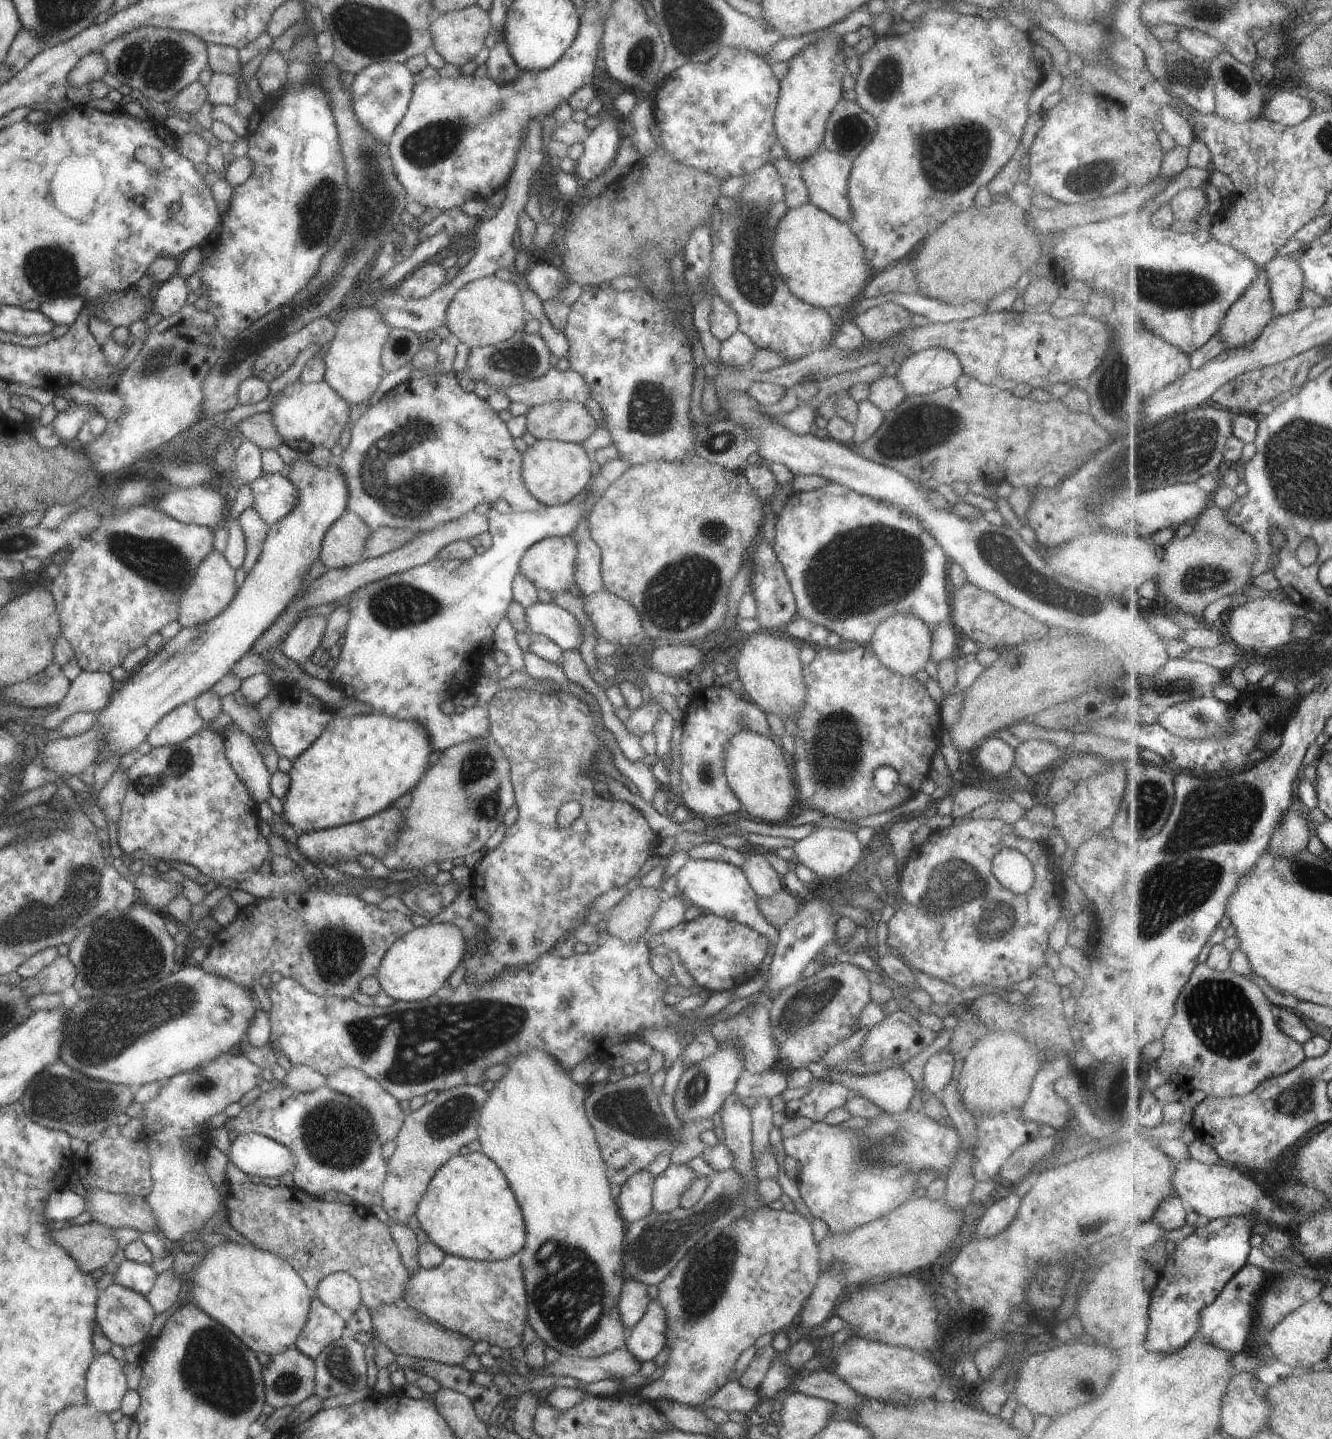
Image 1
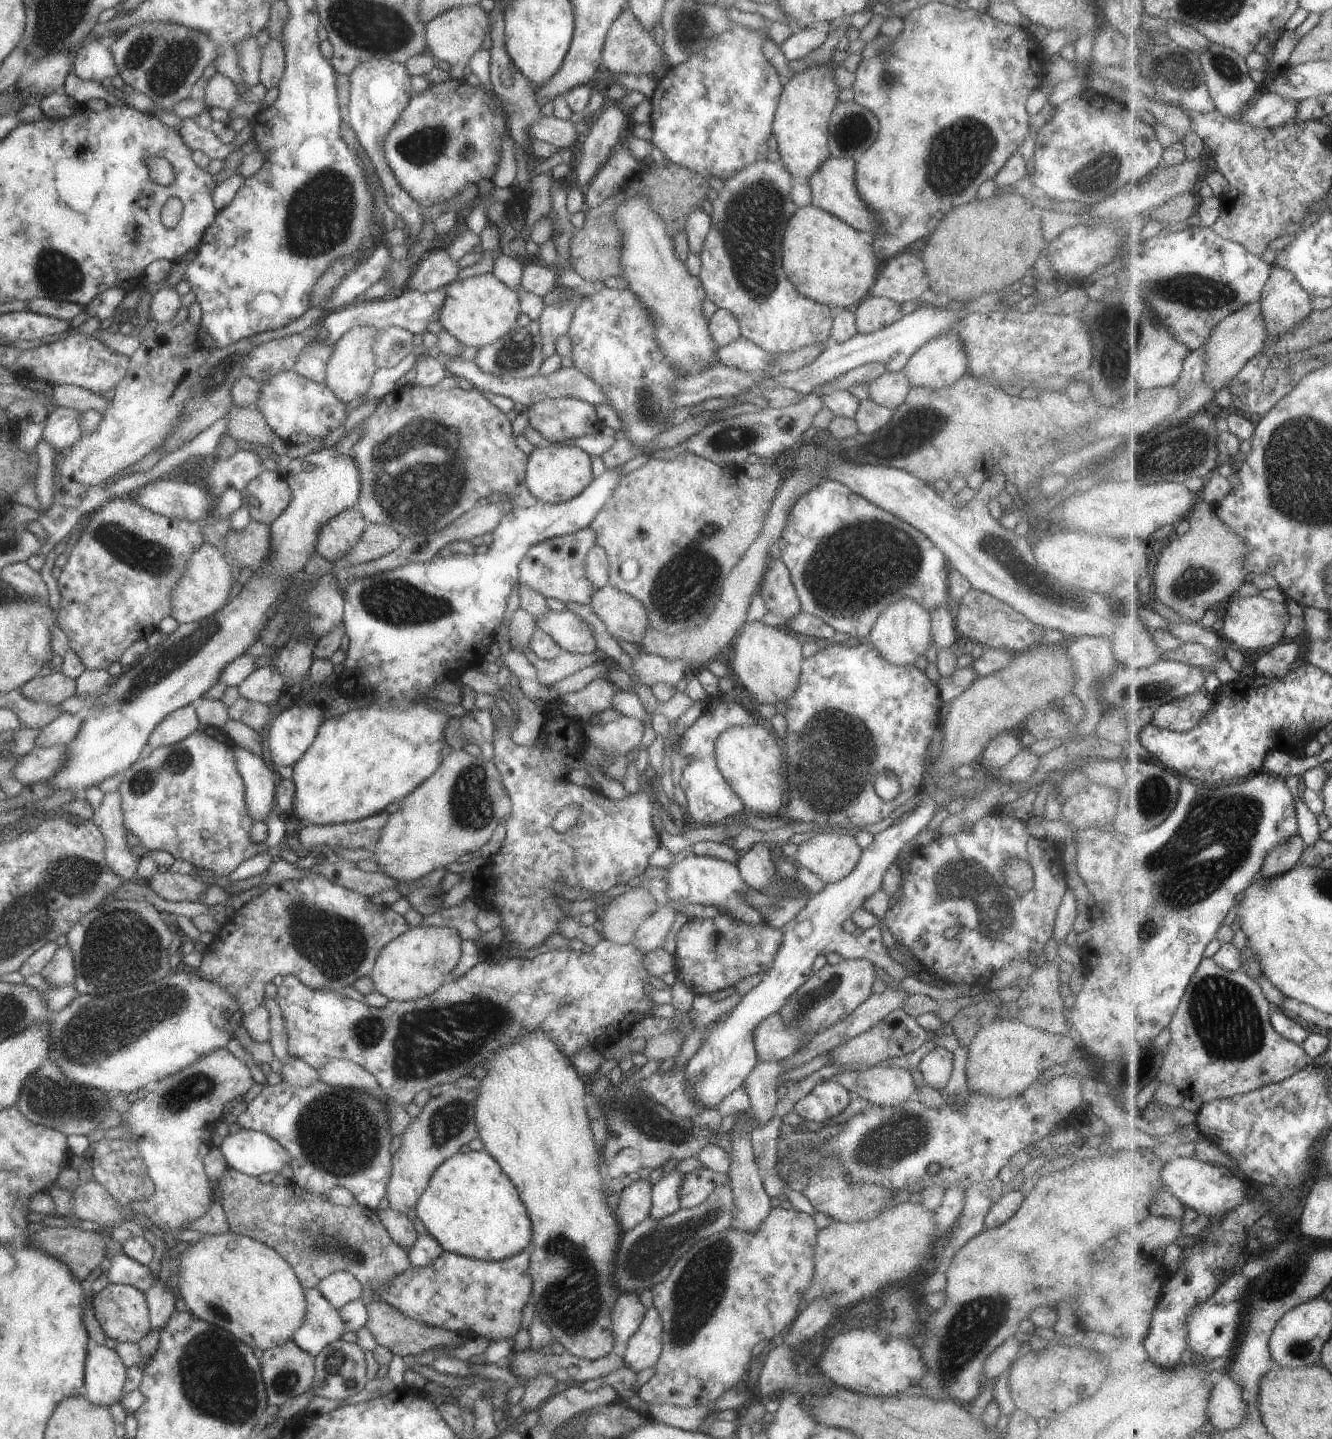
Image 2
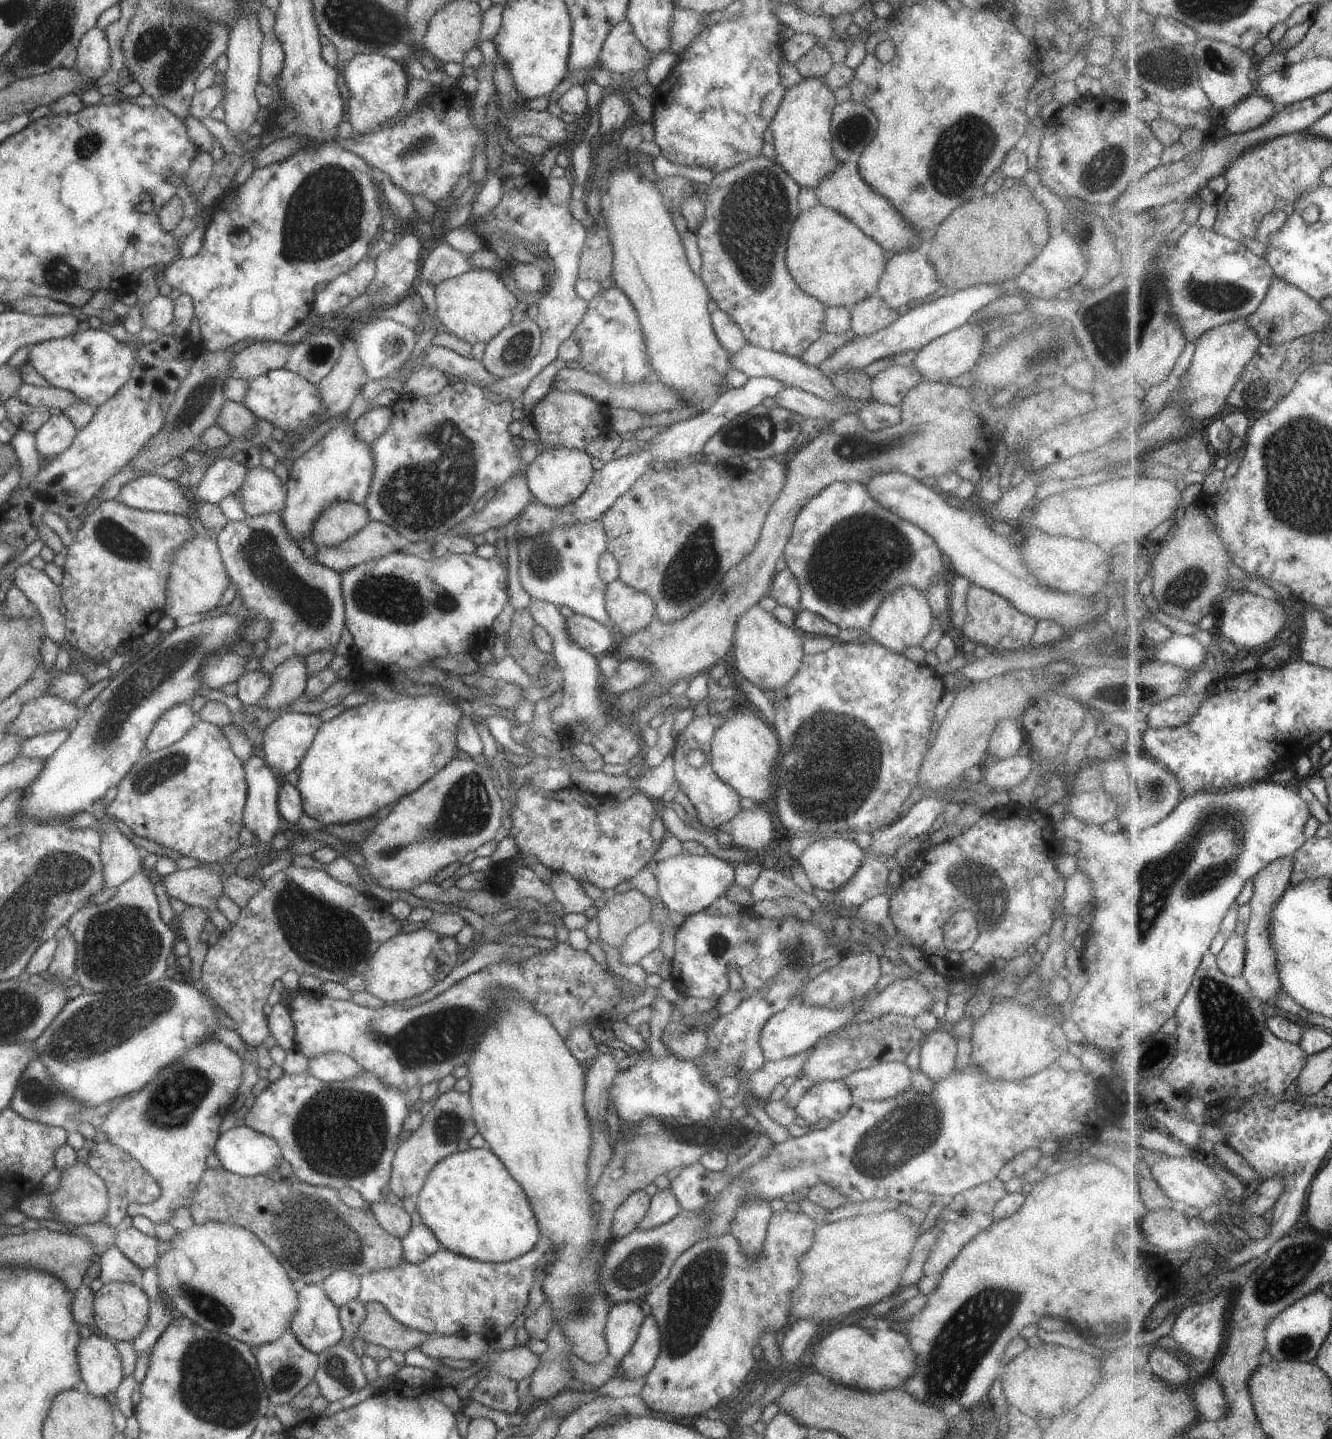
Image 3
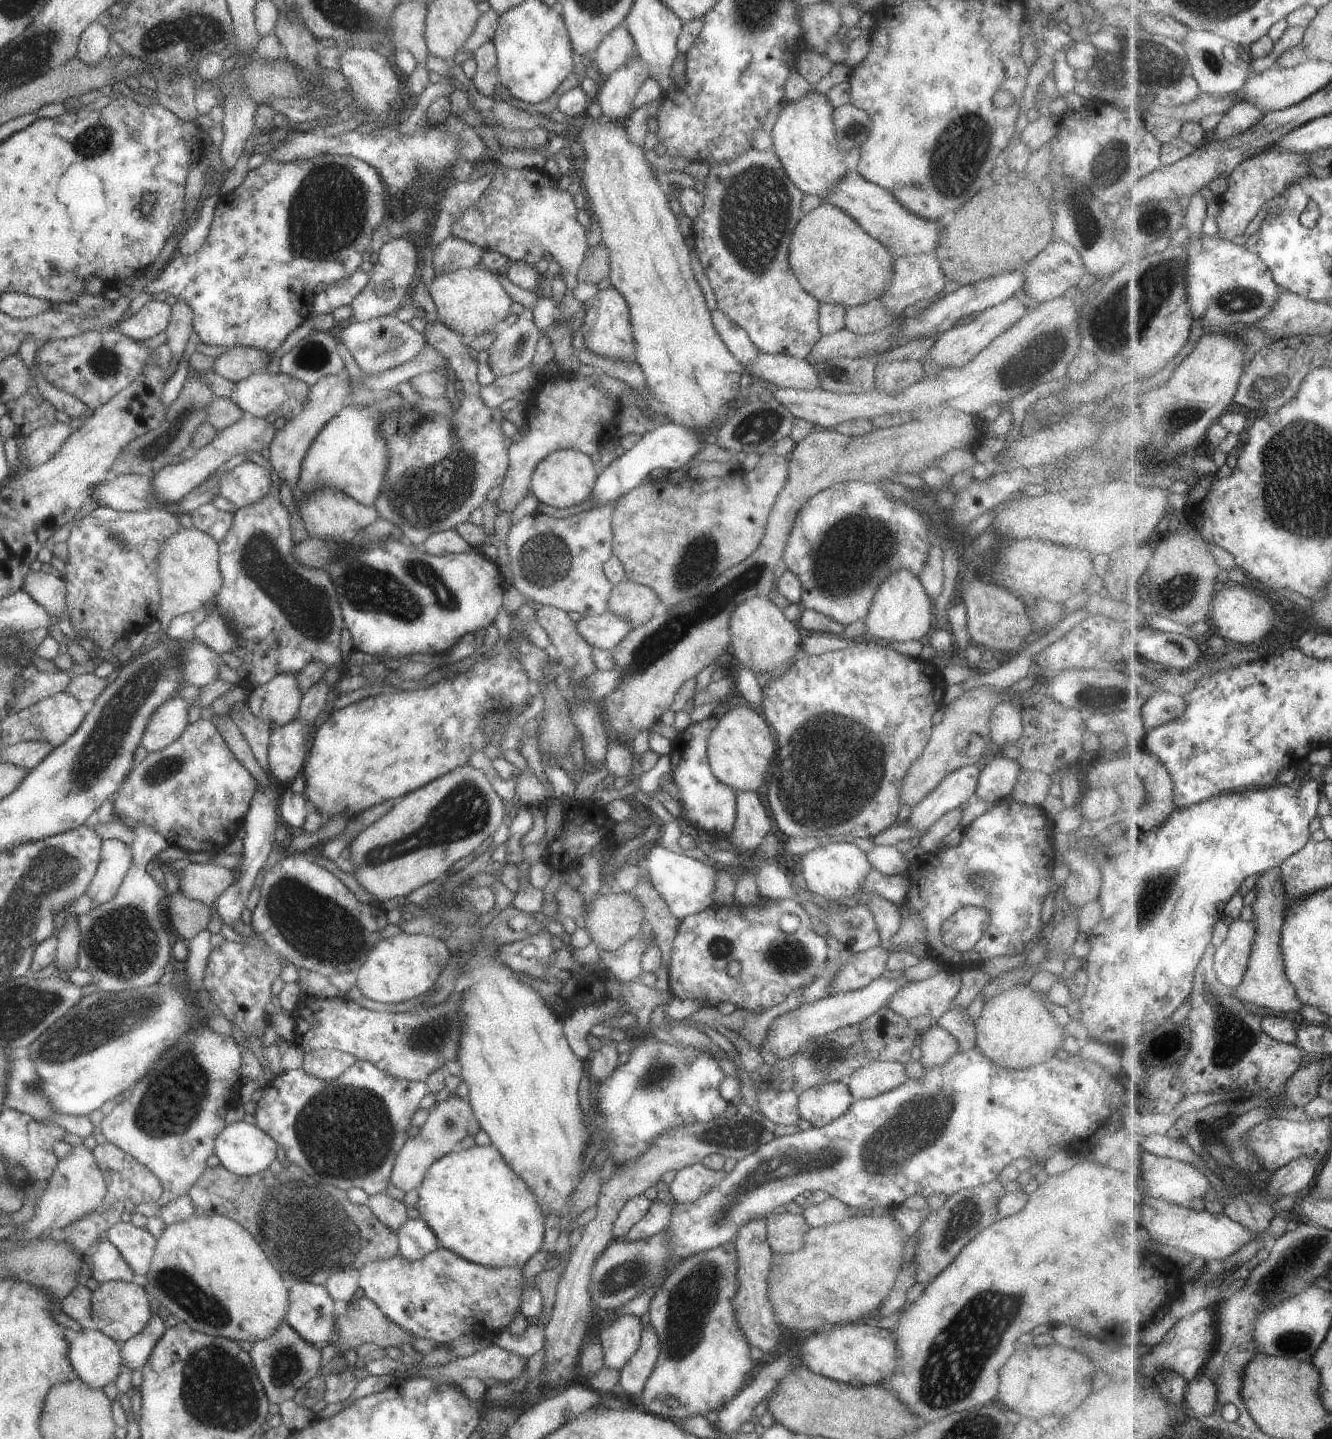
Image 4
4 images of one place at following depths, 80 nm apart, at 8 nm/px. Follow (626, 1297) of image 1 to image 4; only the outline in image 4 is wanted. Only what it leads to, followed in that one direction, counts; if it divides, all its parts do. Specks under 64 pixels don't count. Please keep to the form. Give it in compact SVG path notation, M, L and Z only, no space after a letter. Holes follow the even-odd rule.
M619 1315L598 1332L602 1364L619 1370L635 1352L642 1329L637 1315Z

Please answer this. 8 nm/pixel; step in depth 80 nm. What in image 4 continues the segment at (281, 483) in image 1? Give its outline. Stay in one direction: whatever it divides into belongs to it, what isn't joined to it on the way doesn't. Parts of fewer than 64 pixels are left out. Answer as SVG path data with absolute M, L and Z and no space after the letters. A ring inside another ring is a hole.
M245 461L228 470L216 484L217 494L236 508L248 507L268 495L271 488L270 474L263 466Z

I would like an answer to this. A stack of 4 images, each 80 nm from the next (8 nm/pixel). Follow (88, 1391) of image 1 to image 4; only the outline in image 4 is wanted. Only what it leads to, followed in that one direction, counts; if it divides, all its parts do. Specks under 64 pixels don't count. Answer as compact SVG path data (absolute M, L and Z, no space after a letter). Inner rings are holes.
M91 1318L78 1320L81 1330L65 1330L64 1334L68 1340L68 1359L73 1367L75 1376L87 1387L101 1390L109 1383L114 1384L114 1380L120 1371L122 1362L120 1361L120 1348L122 1343L105 1336L99 1332L93 1324Z

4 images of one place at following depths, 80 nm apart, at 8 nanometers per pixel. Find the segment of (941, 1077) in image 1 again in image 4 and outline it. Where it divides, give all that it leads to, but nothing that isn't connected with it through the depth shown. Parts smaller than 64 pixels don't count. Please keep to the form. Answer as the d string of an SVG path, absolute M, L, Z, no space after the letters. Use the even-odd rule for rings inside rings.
M933 1020L930 1028L918 1036L917 1044L921 1050L918 1061L923 1067L942 1065L958 1050L957 1041Z

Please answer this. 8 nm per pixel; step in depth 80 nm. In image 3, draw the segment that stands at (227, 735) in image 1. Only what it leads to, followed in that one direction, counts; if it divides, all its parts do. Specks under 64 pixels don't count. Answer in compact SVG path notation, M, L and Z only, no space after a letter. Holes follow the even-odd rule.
M255 754L251 755L247 760L242 764L242 767L244 768L244 777L247 787L247 794L244 804L244 809L242 812L242 824L243 827L248 828L253 832L253 836L257 838L257 843L253 844L259 844L260 842L267 842L276 832L279 823L281 822L281 816L279 816L279 812L277 810L276 802L278 801L277 798L277 780L276 774L264 763L264 760L262 757L255 756Z

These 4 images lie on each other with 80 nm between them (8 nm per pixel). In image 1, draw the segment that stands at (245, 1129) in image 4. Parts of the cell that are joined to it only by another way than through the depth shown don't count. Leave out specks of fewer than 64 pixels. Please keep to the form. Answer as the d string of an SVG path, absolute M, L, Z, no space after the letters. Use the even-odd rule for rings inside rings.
M257 1133L238 1134L235 1140L229 1143L227 1158L246 1175L255 1174L259 1177L278 1178L285 1172L292 1173L295 1166L295 1157L286 1146Z

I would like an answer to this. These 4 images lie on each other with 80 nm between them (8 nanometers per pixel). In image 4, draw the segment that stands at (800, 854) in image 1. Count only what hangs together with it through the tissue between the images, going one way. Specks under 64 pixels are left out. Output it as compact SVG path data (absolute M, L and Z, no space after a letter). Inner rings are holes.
M829 839L799 856L799 873L810 893L822 898L847 898L853 896L865 873L871 869L865 853L855 844Z

